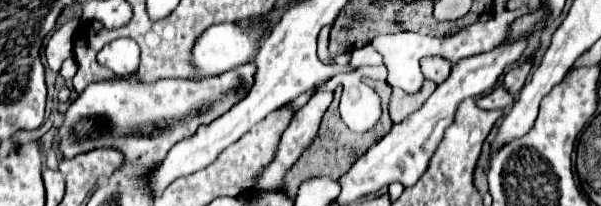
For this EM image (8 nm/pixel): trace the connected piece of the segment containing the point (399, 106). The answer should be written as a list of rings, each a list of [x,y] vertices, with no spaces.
[[[426,81],[426,85],[422,87],[420,93],[416,95],[407,95],[401,89],[392,87],[390,95],[390,103],[388,103],[388,111],[390,111],[390,119],[392,121],[402,121],[404,117],[408,117],[410,113],[418,111],[422,103],[426,103],[426,99],[434,93],[436,83],[434,81]]]

